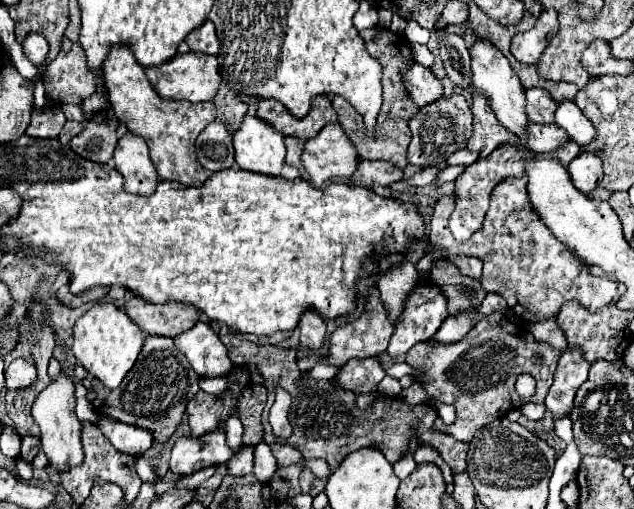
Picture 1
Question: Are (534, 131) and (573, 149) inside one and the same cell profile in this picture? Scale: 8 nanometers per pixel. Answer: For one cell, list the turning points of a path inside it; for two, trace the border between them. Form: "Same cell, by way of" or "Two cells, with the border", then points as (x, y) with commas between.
Two cells, with the border (542, 155), (545, 152), (553, 151), (555, 150), (555, 148), (562, 146), (563, 144), (565, 144), (565, 142), (568, 142), (570, 139)

